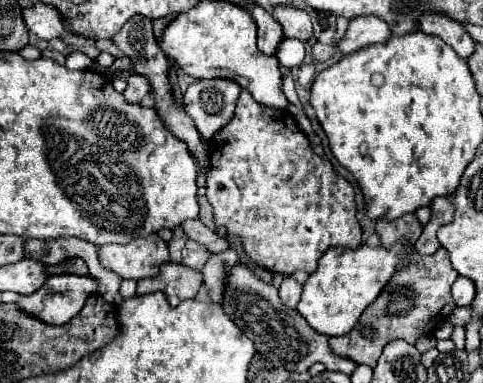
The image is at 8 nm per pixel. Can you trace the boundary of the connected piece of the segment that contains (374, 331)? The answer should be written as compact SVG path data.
M417 249L411 253L409 261L403 263L397 273L383 287L379 297L365 309L357 325L341 337L329 337L331 351L339 357L347 357L357 365L375 367L383 347L393 339L405 339L411 345L425 335L433 333L435 327L445 321L457 307L451 297L451 285L459 277L455 273L447 249L439 249L433 255L419 255Z

